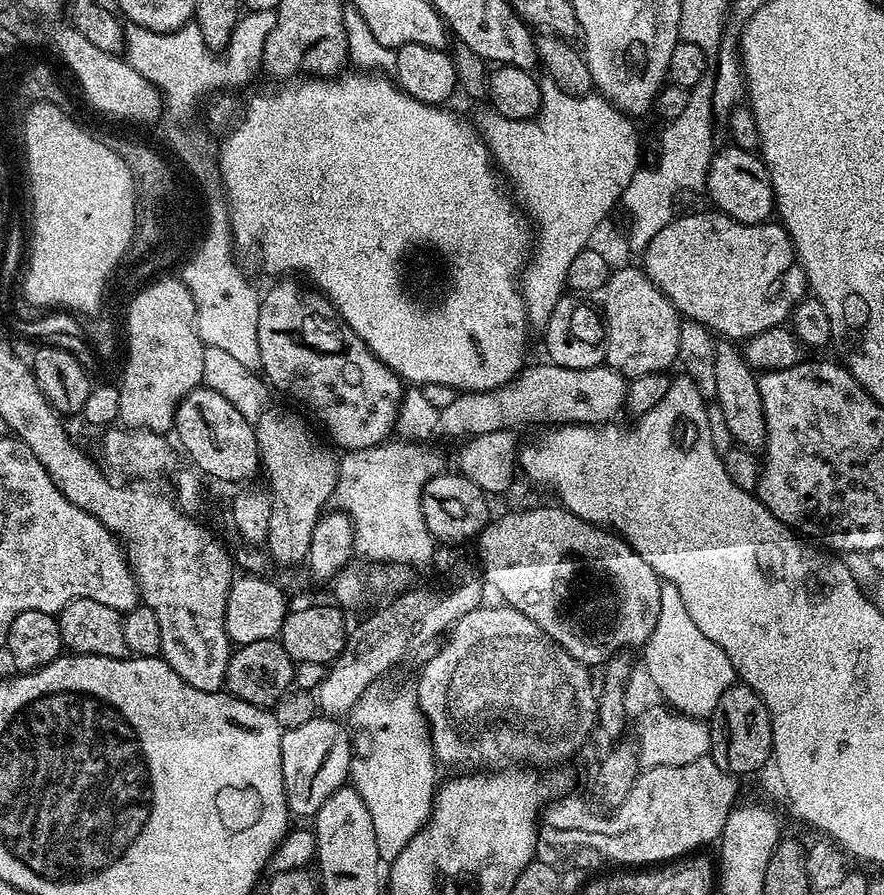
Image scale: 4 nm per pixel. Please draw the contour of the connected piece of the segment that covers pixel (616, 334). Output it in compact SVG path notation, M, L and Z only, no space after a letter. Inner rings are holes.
M643 267L620 268L611 273L602 289L604 296L604 308L602 307L604 321L604 358L607 367L620 372L625 378L650 374L651 372L669 371L671 364L677 363L678 334L682 317L671 302L650 282L650 278L644 272Z

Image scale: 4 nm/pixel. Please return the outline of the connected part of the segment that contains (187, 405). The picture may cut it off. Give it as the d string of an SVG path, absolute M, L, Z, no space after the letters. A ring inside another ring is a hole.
M201 386L181 402L176 412L174 436L178 444L180 439L179 447L188 451L189 458L197 464L195 467L201 473L209 472L216 480L248 482L262 468L253 425L253 421L238 414L238 410L234 410L234 406L230 406L222 394Z

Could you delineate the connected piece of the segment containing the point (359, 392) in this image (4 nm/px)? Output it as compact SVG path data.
M277 279L276 285L260 296L258 345L263 379L275 391L277 388L305 404L324 423L340 450L353 452L385 443L393 435L405 385L340 319L327 296L296 300L292 280Z

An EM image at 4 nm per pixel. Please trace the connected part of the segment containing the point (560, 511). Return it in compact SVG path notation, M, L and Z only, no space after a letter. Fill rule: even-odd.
M563 506L555 507L528 508L525 512L508 512L497 520L495 517L475 541L476 552L480 555L479 571L483 583L491 591L493 588L507 607L526 614L526 618L530 618L534 626L546 630L566 654L585 666L604 666L618 650L639 649L647 644L654 622L658 622L662 581L623 536L578 518Z

